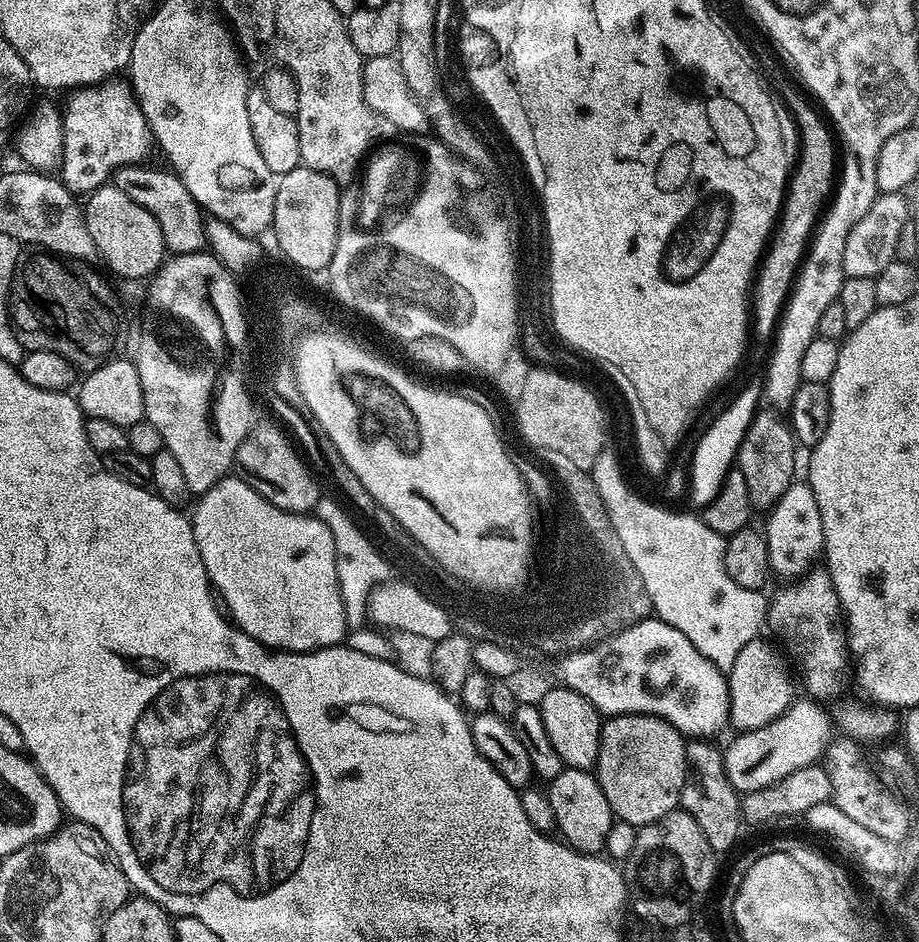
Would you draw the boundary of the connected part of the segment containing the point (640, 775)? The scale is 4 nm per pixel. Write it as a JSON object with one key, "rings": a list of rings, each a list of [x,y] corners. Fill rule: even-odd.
{"rings":[[[625,712],[622,716],[608,716],[600,725],[600,745],[594,769],[596,780],[610,802],[615,819],[637,826],[653,824],[666,814],[680,808],[680,795],[688,781],[688,746],[684,733],[670,722],[643,712]]]}

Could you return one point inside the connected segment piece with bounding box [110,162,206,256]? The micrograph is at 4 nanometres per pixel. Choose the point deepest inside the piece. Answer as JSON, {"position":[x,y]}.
{"position":[179,216]}

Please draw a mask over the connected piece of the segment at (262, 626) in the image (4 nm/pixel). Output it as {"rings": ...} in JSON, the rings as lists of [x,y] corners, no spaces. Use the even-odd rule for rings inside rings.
{"rings":[[[236,474],[219,480],[195,504],[196,513],[191,513],[190,519],[198,554],[202,554],[209,581],[213,588],[222,592],[229,606],[228,616],[237,628],[266,648],[286,652],[315,652],[317,648],[339,645],[345,639],[334,538],[320,519],[274,506]]]}

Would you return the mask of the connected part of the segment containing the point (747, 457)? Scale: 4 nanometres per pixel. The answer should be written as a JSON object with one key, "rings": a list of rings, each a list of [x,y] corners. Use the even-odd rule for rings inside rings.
{"rings":[[[772,406],[761,407],[753,414],[753,421],[742,438],[737,450],[735,463],[746,478],[746,486],[750,489],[750,502],[753,509],[771,509],[782,494],[797,479],[796,451],[798,445],[792,435],[792,425],[788,423],[785,413]]]}

